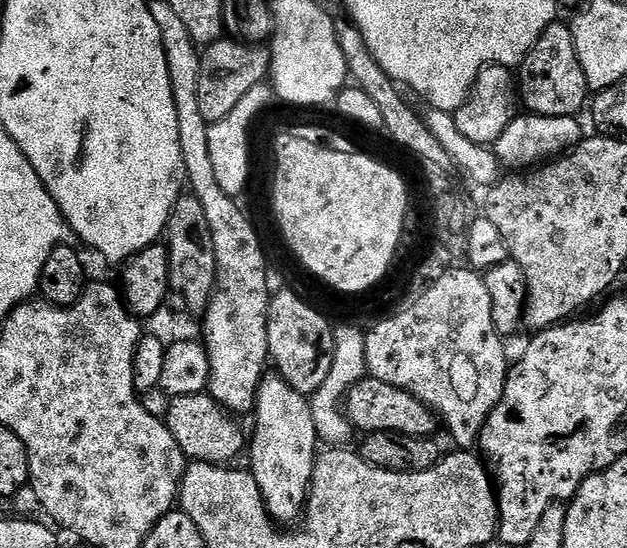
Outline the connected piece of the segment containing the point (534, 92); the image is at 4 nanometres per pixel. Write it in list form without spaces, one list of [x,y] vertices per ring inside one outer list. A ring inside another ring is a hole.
[[[556,21],[544,29],[543,36],[533,45],[533,49],[529,49],[517,68],[517,86],[522,106],[532,115],[578,116],[579,110],[588,106],[589,88],[585,81],[585,69],[581,69],[581,61],[577,61],[577,49],[566,22]]]

